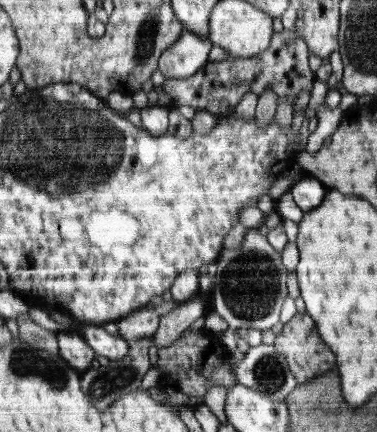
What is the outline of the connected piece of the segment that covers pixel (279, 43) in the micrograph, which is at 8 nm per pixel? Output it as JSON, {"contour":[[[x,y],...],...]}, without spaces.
{"contour":[[[285,28],[276,37],[272,38],[271,47],[251,58],[230,58],[221,62],[210,62],[199,69],[194,75],[187,78],[165,78],[162,85],[163,91],[169,96],[171,106],[186,105],[197,111],[206,110],[206,106],[212,101],[226,99],[231,110],[238,105],[244,94],[253,93],[259,95],[268,87],[275,88],[278,104],[285,99],[298,97],[302,89],[311,92],[316,81],[315,73],[308,64],[307,43],[292,30]]]}

